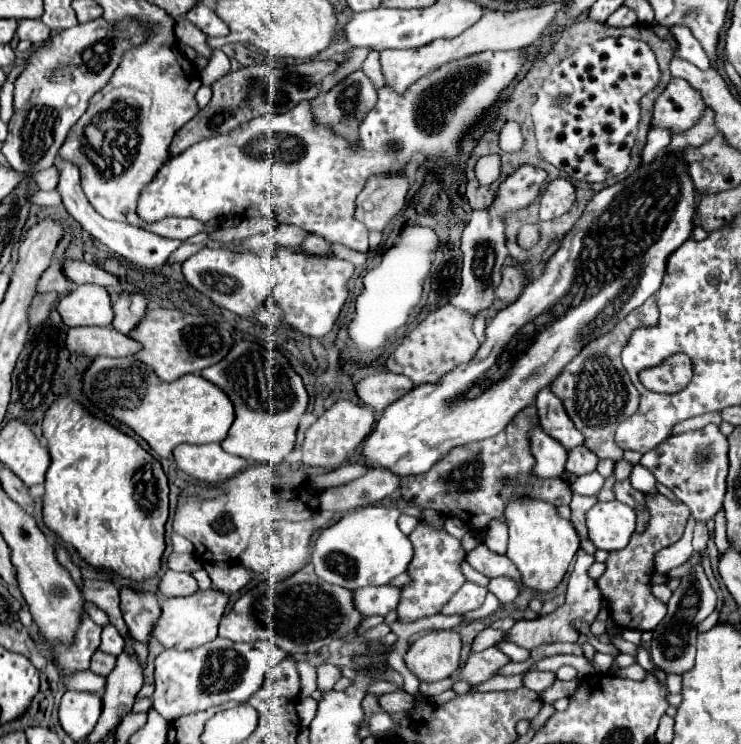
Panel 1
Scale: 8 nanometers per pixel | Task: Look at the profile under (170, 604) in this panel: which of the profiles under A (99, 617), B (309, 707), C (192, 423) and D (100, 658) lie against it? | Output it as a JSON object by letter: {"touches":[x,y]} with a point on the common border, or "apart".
{"A":"apart","B":"apart","C":"apart","D":"apart"}

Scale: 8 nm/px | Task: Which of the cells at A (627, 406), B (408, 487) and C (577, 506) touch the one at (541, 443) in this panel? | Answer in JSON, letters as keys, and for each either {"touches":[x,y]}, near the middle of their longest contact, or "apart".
{"A":"apart","B":{"touches":[535,461]},"C":"apart"}

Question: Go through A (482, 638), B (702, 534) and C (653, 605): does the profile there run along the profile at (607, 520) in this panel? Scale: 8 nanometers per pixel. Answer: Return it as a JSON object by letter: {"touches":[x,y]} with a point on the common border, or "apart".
{"A":"apart","B":"apart","C":{"touches":[625,545]}}

